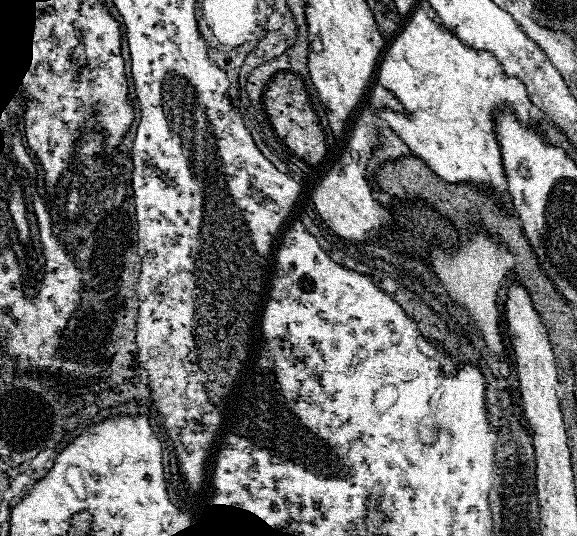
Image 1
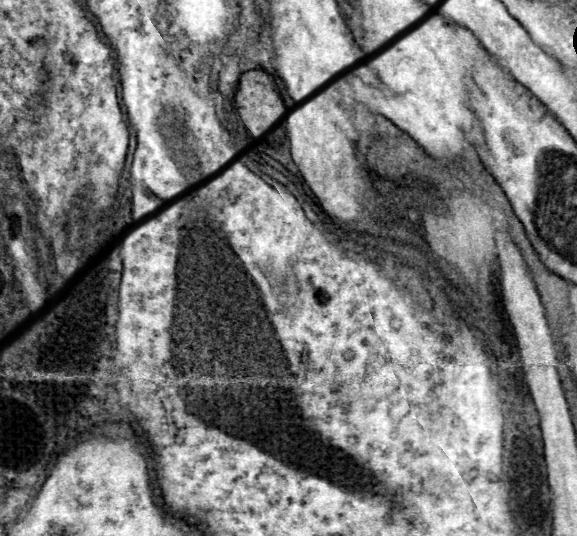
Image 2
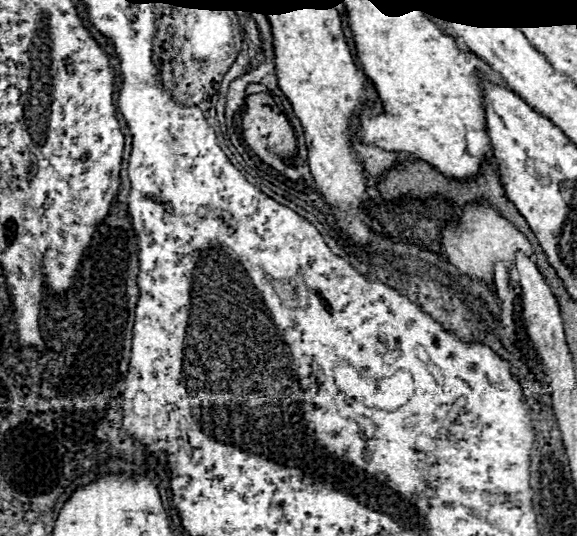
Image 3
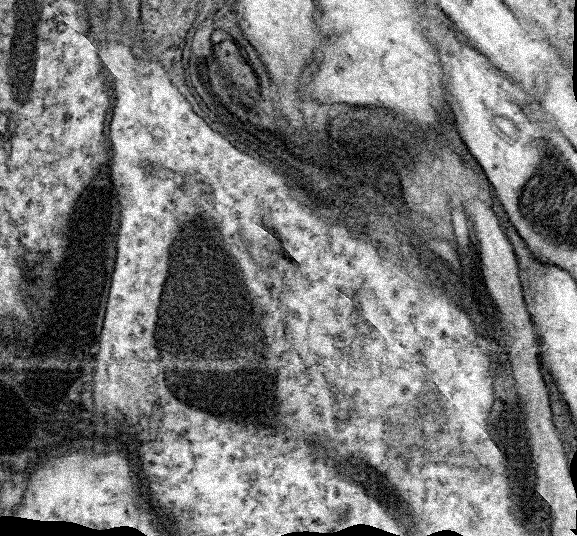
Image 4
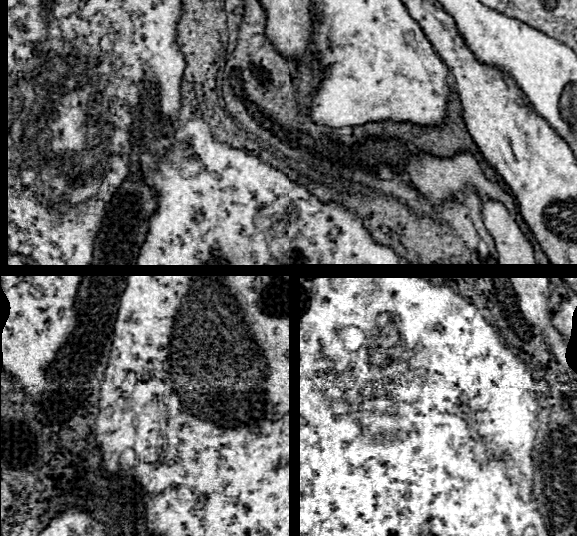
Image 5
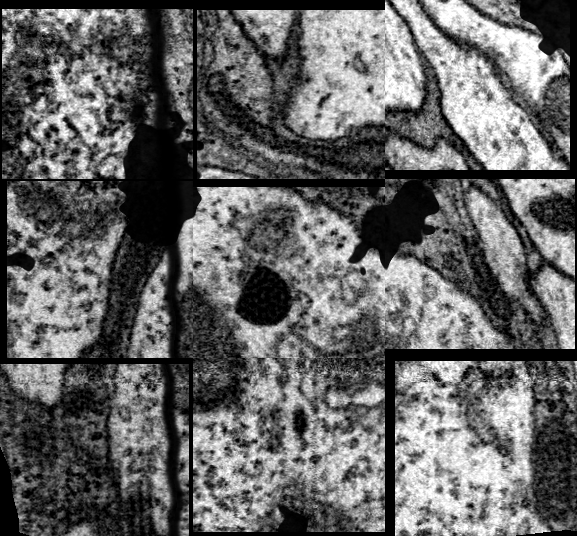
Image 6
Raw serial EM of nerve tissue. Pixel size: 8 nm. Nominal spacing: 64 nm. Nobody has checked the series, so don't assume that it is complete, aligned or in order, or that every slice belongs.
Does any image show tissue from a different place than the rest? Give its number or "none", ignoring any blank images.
none

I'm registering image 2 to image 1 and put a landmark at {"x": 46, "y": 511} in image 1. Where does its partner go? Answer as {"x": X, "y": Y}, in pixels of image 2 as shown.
{"x": 40, "y": 525}

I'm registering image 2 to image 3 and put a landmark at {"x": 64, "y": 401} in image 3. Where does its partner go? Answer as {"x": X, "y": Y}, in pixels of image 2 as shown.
{"x": 45, "y": 374}

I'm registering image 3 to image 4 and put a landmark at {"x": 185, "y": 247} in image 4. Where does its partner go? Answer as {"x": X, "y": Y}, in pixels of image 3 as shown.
{"x": 208, "y": 282}

